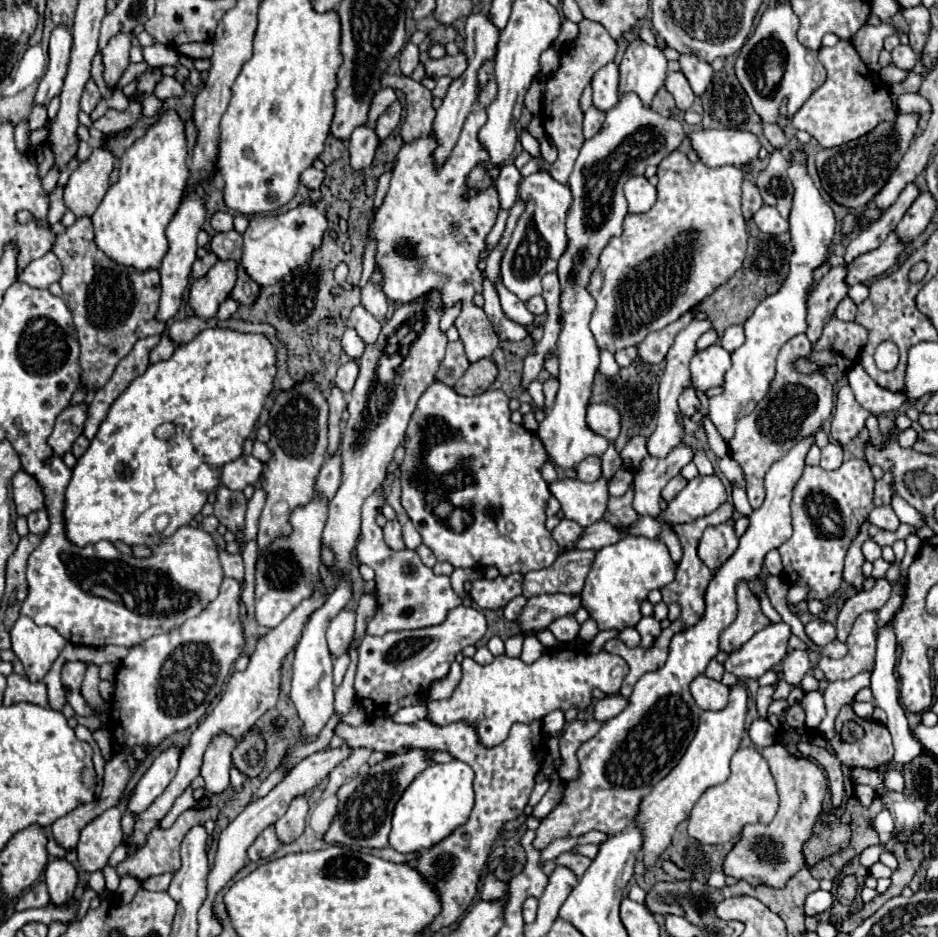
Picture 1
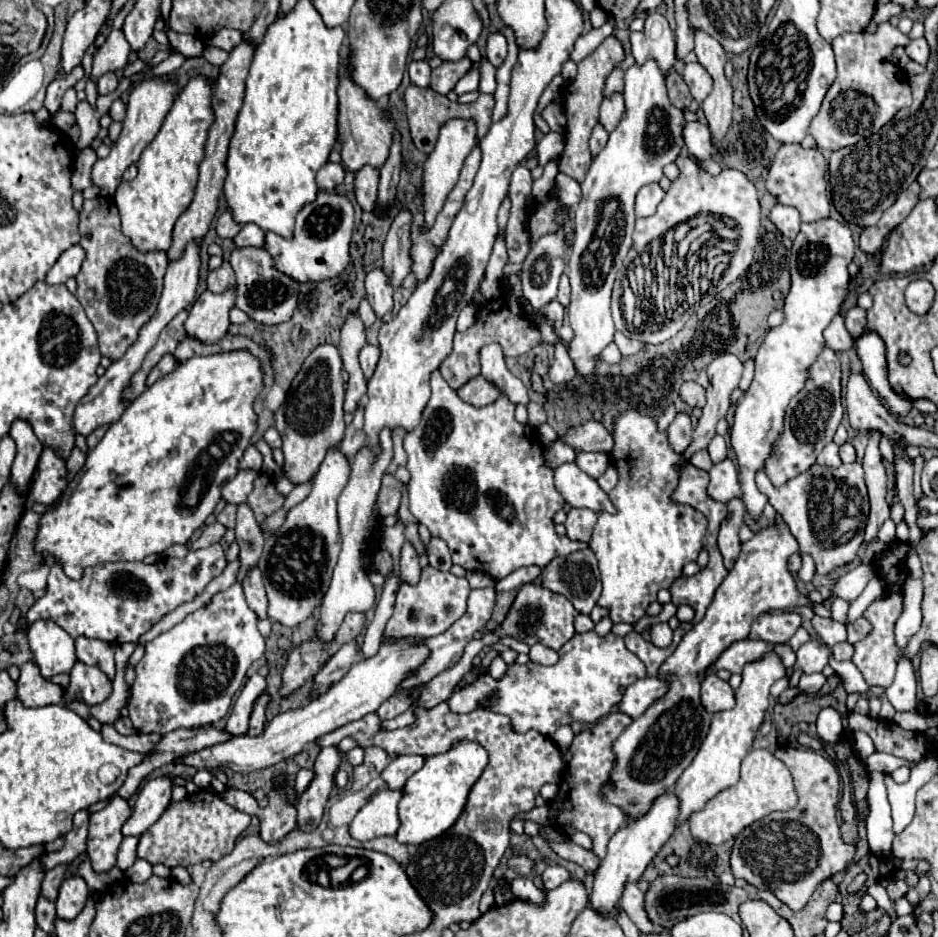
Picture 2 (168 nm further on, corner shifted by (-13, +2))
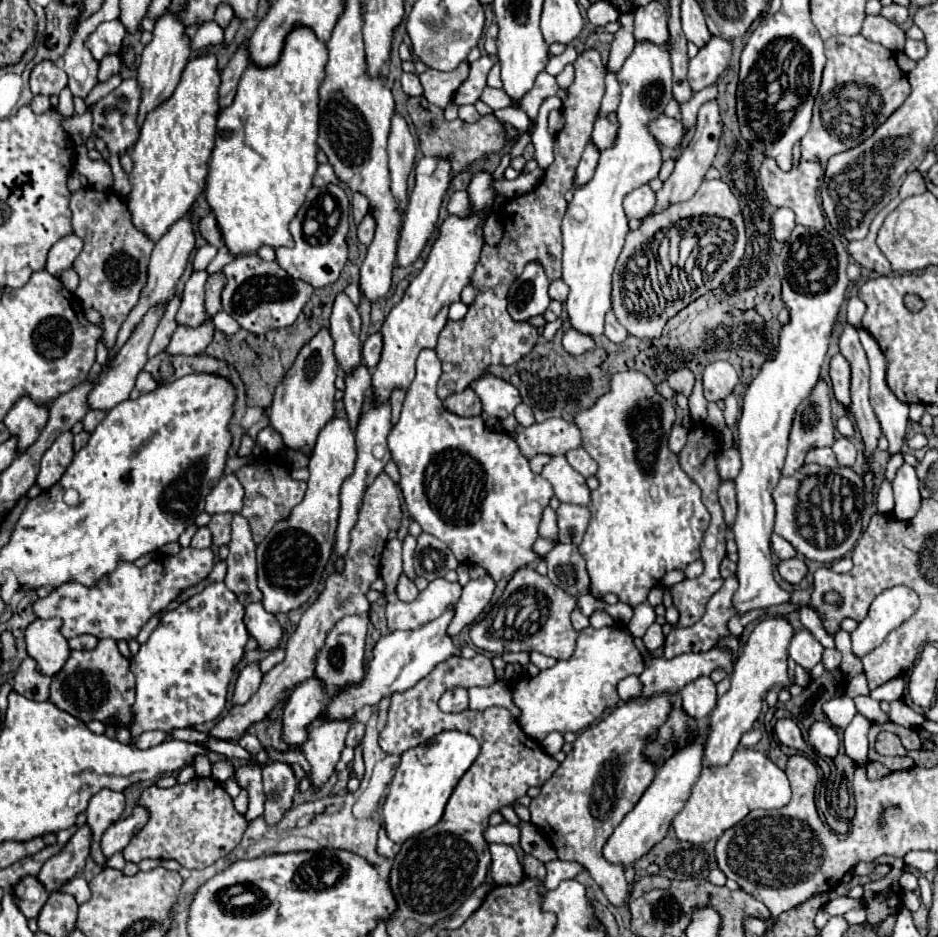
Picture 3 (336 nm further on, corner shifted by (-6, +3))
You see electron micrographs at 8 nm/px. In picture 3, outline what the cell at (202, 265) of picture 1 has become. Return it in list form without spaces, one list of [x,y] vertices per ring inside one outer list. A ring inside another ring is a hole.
[[[222,272],[218,274],[212,274],[208,276],[208,282],[206,282],[206,314],[208,316],[214,316],[220,312],[220,292],[226,284],[226,278]]]

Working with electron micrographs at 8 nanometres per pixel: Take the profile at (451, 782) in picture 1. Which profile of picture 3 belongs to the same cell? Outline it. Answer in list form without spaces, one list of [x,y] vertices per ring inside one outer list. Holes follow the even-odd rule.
[[[458,730],[440,732],[426,744],[418,744],[416,748],[406,750],[384,802],[384,830],[388,838],[396,844],[402,844],[408,838],[438,824],[454,786],[472,766],[478,752],[480,744],[470,734]]]

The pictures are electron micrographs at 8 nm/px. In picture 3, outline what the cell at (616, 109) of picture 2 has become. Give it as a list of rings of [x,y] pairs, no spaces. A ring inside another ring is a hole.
[[[610,114],[606,118],[596,120],[594,132],[592,132],[592,142],[602,152],[602,150],[614,146],[616,134],[618,134],[618,118],[616,118],[616,114]]]

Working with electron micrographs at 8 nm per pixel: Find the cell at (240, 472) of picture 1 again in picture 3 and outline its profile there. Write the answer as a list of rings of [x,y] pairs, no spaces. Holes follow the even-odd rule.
[[[234,474],[222,476],[220,482],[206,496],[204,512],[208,512],[208,514],[240,512],[242,510],[242,498],[244,498],[244,488],[238,482],[238,478]]]

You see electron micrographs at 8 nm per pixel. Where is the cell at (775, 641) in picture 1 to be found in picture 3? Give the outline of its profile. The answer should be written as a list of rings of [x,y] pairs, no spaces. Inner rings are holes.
[[[634,638],[634,643],[638,650],[640,650],[642,656],[644,656],[644,672],[640,674],[640,680],[644,684],[644,690],[642,690],[642,698],[648,698],[652,694],[658,694],[658,692],[670,692],[670,694],[678,694],[686,684],[690,684],[692,680],[700,678],[700,676],[710,676],[712,670],[716,668],[724,668],[726,672],[732,672],[732,654],[730,652],[724,652],[720,648],[712,648],[708,652],[688,652],[688,654],[680,654],[672,660],[666,660],[666,658],[650,658],[647,649],[645,648],[641,638]]]

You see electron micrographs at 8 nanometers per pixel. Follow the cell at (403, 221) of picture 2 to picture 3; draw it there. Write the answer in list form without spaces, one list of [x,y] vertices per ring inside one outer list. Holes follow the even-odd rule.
[[[394,110],[392,116],[392,128],[388,138],[388,154],[390,154],[390,176],[392,176],[392,194],[400,202],[400,208],[406,206],[408,194],[406,194],[406,178],[408,172],[414,166],[414,154],[416,144],[410,134],[410,128],[400,112]]]

